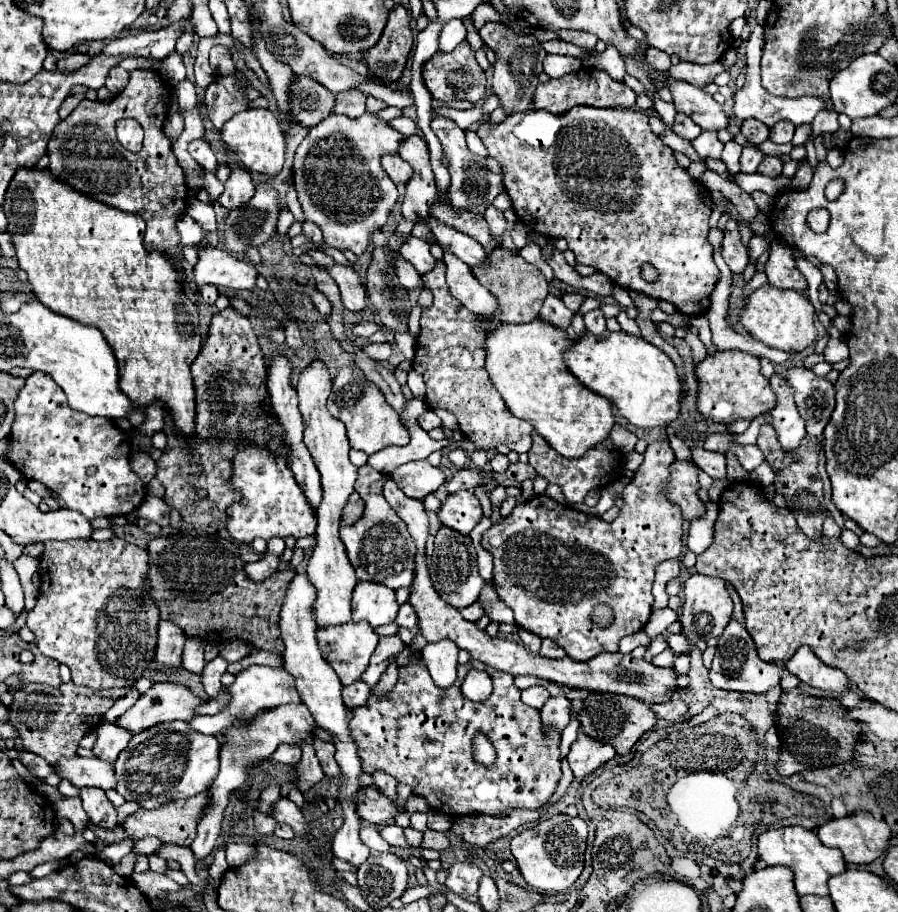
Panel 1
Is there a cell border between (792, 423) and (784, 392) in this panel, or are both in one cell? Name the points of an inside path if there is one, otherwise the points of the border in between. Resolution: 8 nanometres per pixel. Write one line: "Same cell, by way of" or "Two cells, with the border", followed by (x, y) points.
Same cell, by way of (786, 408)

